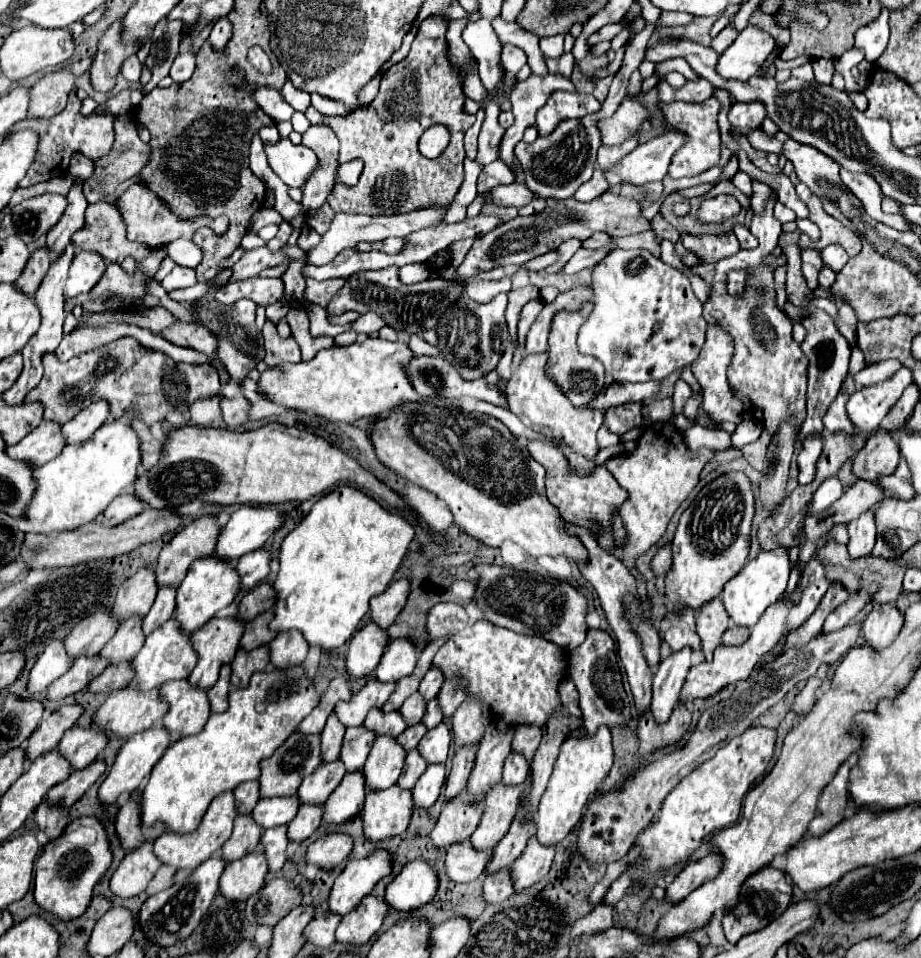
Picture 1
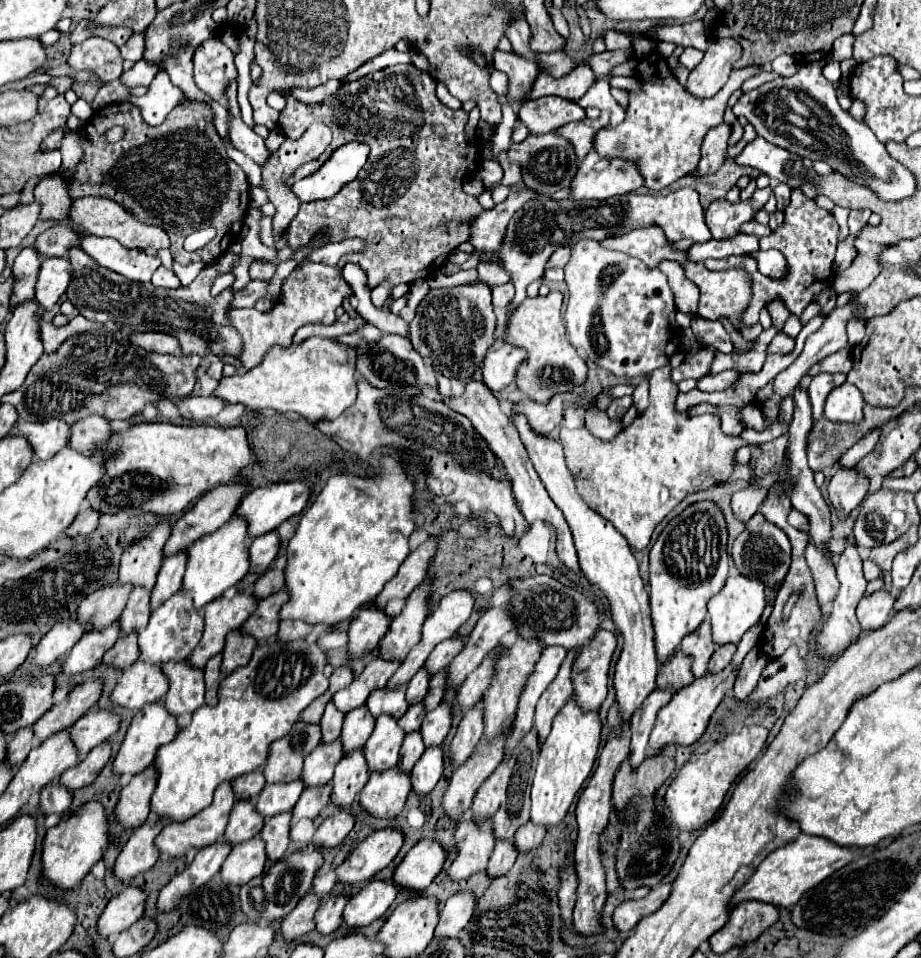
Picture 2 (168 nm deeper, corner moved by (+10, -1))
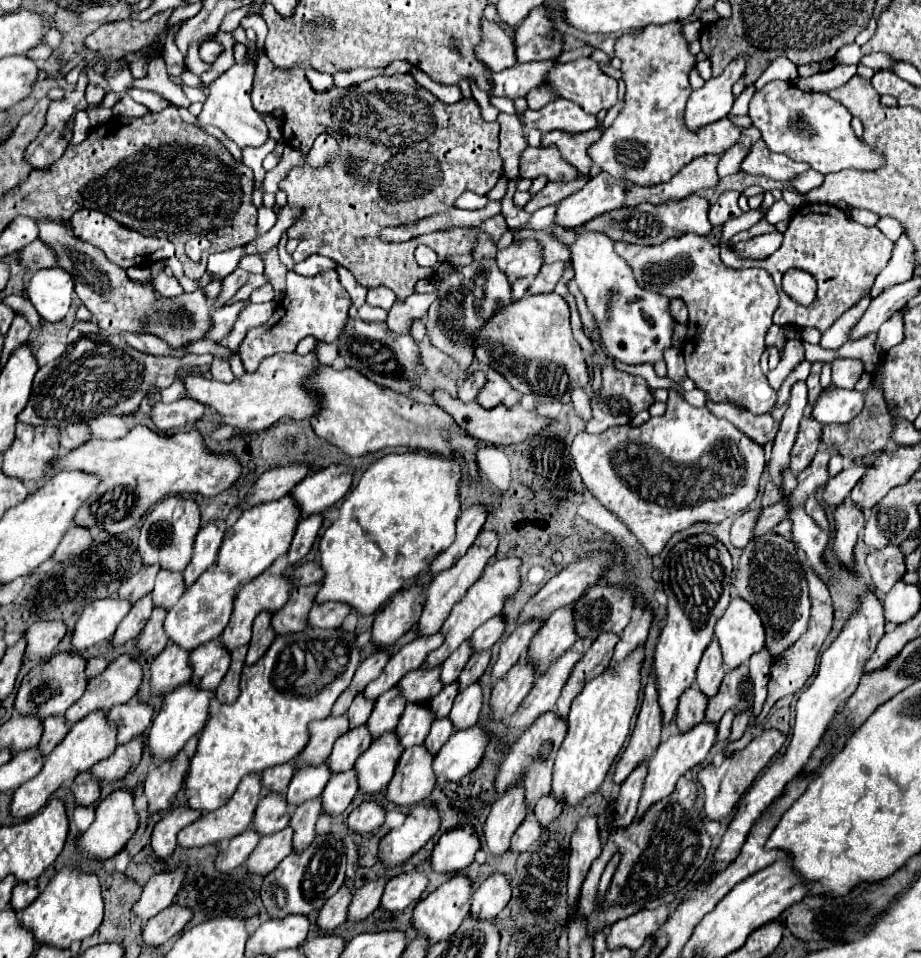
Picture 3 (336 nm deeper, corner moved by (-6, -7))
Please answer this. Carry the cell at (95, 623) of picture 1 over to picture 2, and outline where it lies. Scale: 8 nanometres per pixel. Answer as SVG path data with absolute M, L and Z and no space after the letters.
M118 582L104 586L82 600L76 618L80 618L80 622L88 622L92 626L90 630L104 630L120 616L120 610L124 610L130 592L132 586Z

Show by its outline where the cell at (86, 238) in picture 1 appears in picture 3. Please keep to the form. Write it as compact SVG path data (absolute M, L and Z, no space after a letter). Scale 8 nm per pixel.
M36 240L34 244L28 244L28 248L20 250L18 262L22 266L26 266L28 272L36 272L36 270L42 270L42 268L56 266L56 258L54 258L52 250L48 246L44 246L44 242L40 242L40 240Z

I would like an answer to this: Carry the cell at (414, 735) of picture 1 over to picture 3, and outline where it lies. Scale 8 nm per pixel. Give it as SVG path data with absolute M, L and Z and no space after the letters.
M452 682L452 684L444 686L442 692L430 700L436 718L442 718L442 716L448 716L450 714L450 708L452 708L452 702L454 702L456 694L458 694L458 684Z

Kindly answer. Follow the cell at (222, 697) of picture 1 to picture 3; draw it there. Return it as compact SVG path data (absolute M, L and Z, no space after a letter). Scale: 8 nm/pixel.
M248 646L236 648L236 652L232 652L232 664L230 664L226 676L222 678L220 686L216 688L216 698L218 698L218 702L224 700L222 704L234 702L240 694L240 674L242 674L242 668L244 668L246 650L248 650Z

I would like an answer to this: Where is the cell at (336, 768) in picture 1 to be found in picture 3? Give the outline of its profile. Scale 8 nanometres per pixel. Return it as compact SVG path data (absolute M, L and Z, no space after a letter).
M358 726L340 736L332 748L332 754L328 758L328 766L332 772L346 772L352 770L358 756L372 744L372 734L368 726Z

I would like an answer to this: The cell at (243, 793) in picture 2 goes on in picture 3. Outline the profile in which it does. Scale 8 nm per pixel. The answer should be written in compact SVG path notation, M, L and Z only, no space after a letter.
M294 762L278 764L276 768L268 768L262 772L262 786L270 792L284 792L294 776Z

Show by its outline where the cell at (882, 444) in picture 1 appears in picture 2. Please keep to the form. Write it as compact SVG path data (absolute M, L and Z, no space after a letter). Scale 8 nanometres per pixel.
M838 470L828 484L828 500L836 506L838 516L850 514L868 494L870 478L864 478L860 470Z

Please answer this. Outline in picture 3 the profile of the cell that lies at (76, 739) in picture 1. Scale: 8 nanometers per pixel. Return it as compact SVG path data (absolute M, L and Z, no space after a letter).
M138 700L110 708L108 718L118 726L118 744L130 742L134 736L142 734L150 726L152 714L154 708Z

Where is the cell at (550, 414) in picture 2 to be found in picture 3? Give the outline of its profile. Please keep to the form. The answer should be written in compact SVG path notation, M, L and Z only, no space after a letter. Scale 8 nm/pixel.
M434 390L432 392L432 400L436 406L440 406L442 410L446 410L458 424L458 430L452 428L452 432L462 432L462 434L468 434L476 440L484 440L484 442L490 442L490 444L496 444L496 446L508 446L508 444L518 444L522 440L526 440L528 436L534 436L538 434L546 424L548 424L548 418L544 416L538 416L536 412L528 412L524 410L520 404L514 406L512 410L506 410L504 406L496 406L492 410L484 410L482 406L478 406L476 402L472 404L464 404L462 400L458 398L452 398L446 390Z

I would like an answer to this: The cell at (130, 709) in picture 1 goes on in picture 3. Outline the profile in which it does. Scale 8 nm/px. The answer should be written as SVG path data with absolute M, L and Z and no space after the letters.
M168 644L164 652L160 652L152 666L152 678L150 686L154 694L168 694L174 688L190 682L192 668L188 668L188 656L190 652L184 652L184 648L176 648L176 644Z

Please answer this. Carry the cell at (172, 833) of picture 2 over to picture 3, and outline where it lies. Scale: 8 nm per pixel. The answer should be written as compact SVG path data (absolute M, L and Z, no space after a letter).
M252 774L244 776L244 780L240 780L240 786L238 786L238 790L232 796L232 800L228 800L228 804L220 806L216 812L208 812L204 816L200 816L196 822L192 822L184 830L180 830L178 844L182 848L198 848L198 846L218 844L222 840L230 840L232 836L244 832L244 828L248 828L252 818L254 818L254 810L256 810L256 804L260 800L260 796L262 796L260 776L252 776Z

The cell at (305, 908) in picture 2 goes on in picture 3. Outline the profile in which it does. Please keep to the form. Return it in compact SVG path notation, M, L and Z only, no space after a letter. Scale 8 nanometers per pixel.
M344 884L320 910L318 914L318 928L332 932L348 918L348 906L352 900L352 890Z

